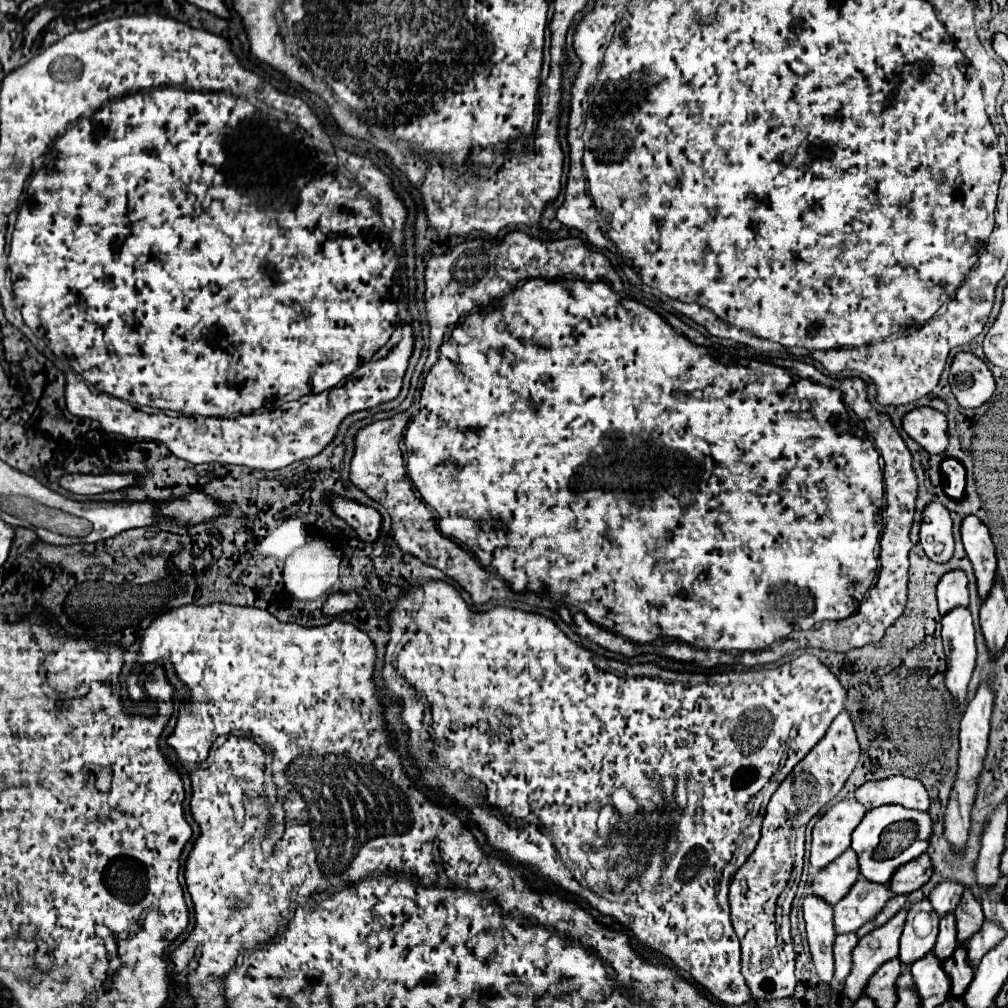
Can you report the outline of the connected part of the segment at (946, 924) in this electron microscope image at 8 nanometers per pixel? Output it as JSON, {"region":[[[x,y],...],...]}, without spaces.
{"region":[[[947,914],[941,918],[941,924],[939,924],[939,936],[937,936],[937,942],[935,942],[935,948],[933,948],[933,954],[937,960],[947,960],[955,948],[957,948],[957,938],[955,938],[955,916],[953,914]]]}

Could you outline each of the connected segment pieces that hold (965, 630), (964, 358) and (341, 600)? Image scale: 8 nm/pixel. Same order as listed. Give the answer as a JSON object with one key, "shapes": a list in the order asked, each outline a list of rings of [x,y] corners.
{"shapes":[[[[953,608],[943,616],[943,646],[947,654],[947,688],[955,696],[959,710],[965,710],[967,682],[975,668],[975,630],[973,630],[969,608]]],[[[959,352],[953,358],[949,386],[963,408],[977,408],[995,392],[995,380],[983,360],[971,352]]],[[[353,592],[351,594],[333,594],[329,596],[329,600],[325,602],[323,606],[323,614],[341,614],[345,610],[351,610],[351,608],[357,608],[359,606],[359,596],[355,596]]]]}

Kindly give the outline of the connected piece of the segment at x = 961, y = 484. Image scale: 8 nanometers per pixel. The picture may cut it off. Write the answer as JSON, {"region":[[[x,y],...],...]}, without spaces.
{"region":[[[945,458],[941,462],[941,482],[943,482],[945,494],[953,500],[959,500],[963,496],[963,488],[965,488],[963,464],[955,458]]]}

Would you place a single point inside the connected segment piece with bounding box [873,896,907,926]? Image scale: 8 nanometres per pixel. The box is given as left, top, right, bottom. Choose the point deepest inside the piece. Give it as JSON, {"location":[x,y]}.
{"location":[896,903]}

